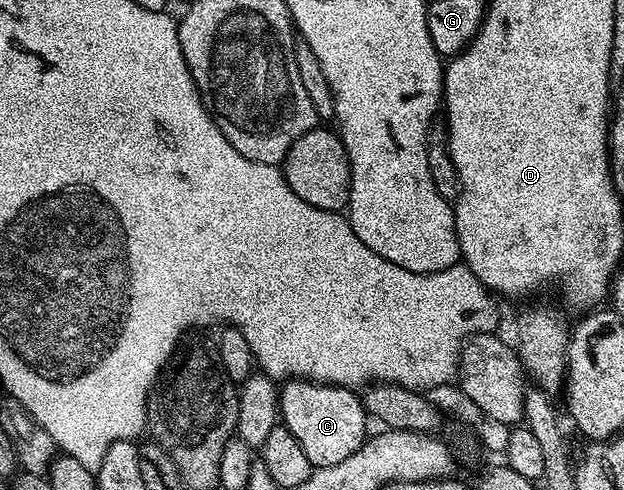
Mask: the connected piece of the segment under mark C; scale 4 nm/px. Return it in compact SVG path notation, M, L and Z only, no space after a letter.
M292 379L279 389L281 424L297 438L315 469L333 467L357 452L369 436L367 410L360 394L344 385L321 385L317 381Z

